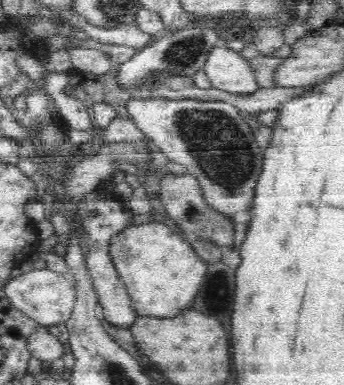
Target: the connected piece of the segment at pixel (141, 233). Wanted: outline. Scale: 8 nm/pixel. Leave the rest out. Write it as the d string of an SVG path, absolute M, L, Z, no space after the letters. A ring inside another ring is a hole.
M161 222L133 225L122 230L117 236L111 238L109 244L109 256L112 258L115 269L119 274L119 279L126 286L131 300L135 302L133 308L141 316L161 316L161 318L171 318L179 314L179 310L187 308L191 300L195 300L199 286L203 282L203 276L207 272L207 266L199 260L199 256L191 250L191 246L185 242L180 234L173 233L168 226Z

